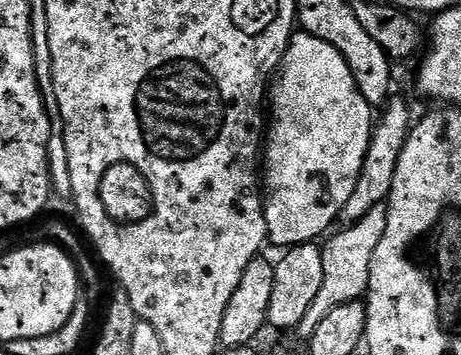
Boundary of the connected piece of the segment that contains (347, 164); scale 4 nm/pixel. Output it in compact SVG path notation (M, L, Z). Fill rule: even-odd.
M305 32L293 35L282 55L281 65L273 83L274 112L264 142L264 205L266 232L271 243L289 248L313 243L341 215L344 204L356 188L356 180L364 168L370 147L375 119L370 119L372 107L356 88L356 80L340 52L332 44L324 44Z

